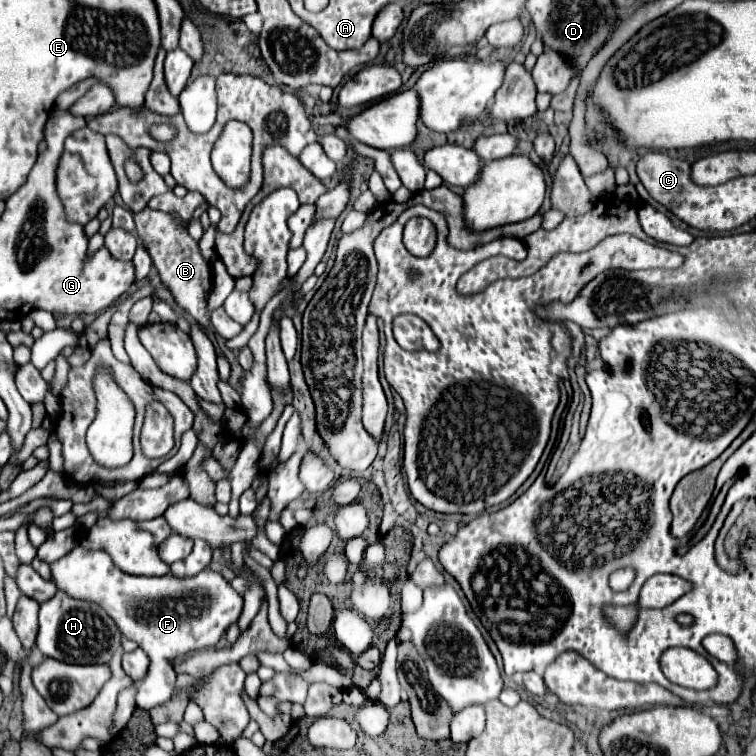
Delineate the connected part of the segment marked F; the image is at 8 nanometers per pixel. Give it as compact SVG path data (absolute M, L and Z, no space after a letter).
M77 545L65 557L53 561L53 565L49 567L51 567L51 577L57 589L69 593L69 597L73 599L85 599L89 603L101 605L101 609L105 609L105 613L113 617L119 631L127 639L135 641L151 657L149 673L145 681L137 685L139 709L151 709L171 699L171 689L175 687L175 679L177 679L173 661L185 653L205 649L205 647L215 647L219 639L225 635L227 627L237 623L243 609L243 597L231 587L231 583L219 571L213 571L213 569L203 569L199 575L193 575L193 577L173 577L171 573L163 577L135 577L119 571L105 551L89 551L81 545Z

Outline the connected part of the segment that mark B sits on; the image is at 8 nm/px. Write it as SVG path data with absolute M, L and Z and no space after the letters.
M145 207L143 211L133 213L133 221L135 221L139 243L151 255L153 265L159 271L161 283L171 291L177 307L181 307L201 327L211 329L211 321L207 315L207 297L213 287L213 275L211 275L209 261L205 261L199 251L199 243L187 233L185 225L181 225L179 221L173 221L169 213Z

